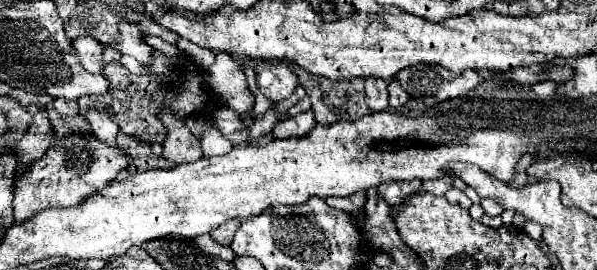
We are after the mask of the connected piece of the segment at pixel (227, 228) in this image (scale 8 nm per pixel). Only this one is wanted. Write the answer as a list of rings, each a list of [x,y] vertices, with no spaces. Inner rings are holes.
[[[230,219],[230,221],[226,221],[226,223],[222,223],[222,225],[213,229],[209,235],[215,242],[230,246],[239,227],[240,219]]]

